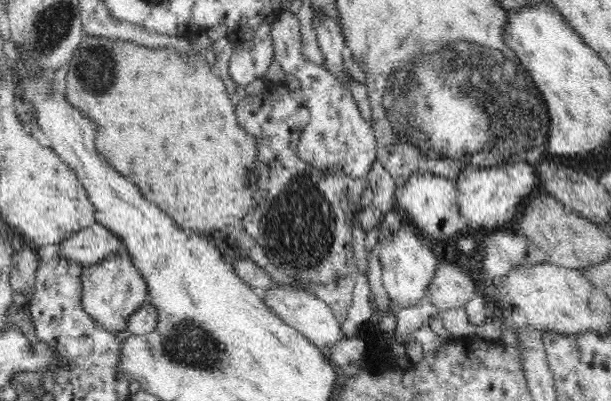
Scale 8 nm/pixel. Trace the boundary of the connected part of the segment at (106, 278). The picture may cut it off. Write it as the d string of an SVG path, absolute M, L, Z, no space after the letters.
M113 253L94 265L83 266L81 280L84 310L109 333L125 331L130 316L148 300L147 283L128 254Z

